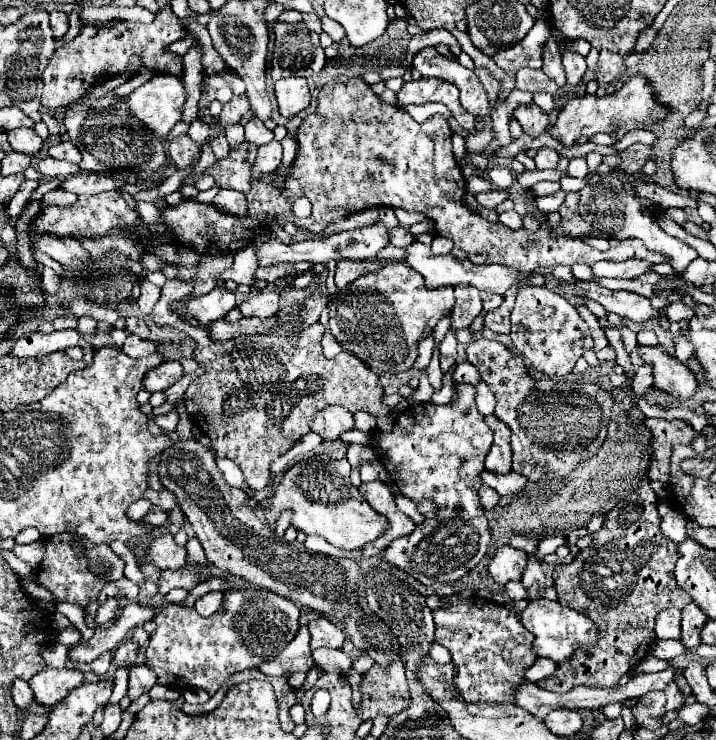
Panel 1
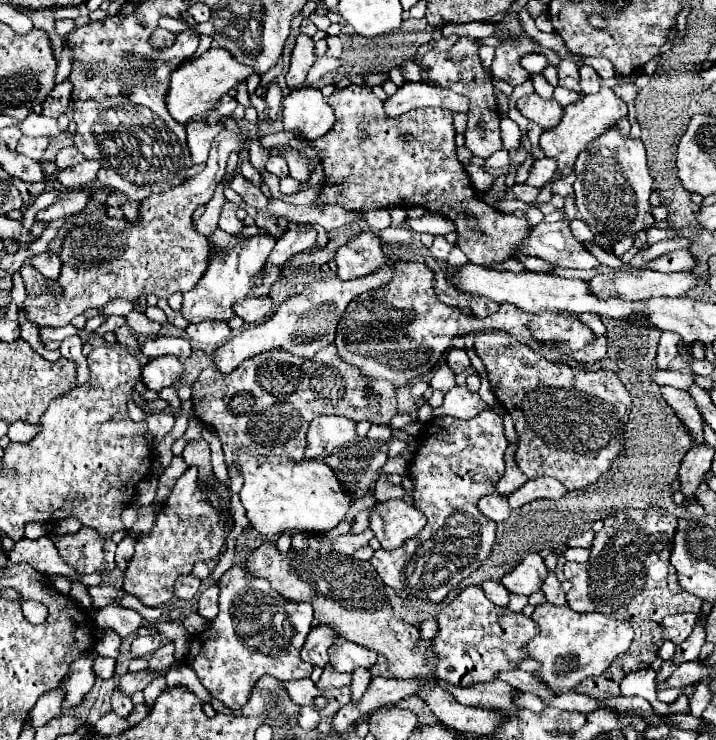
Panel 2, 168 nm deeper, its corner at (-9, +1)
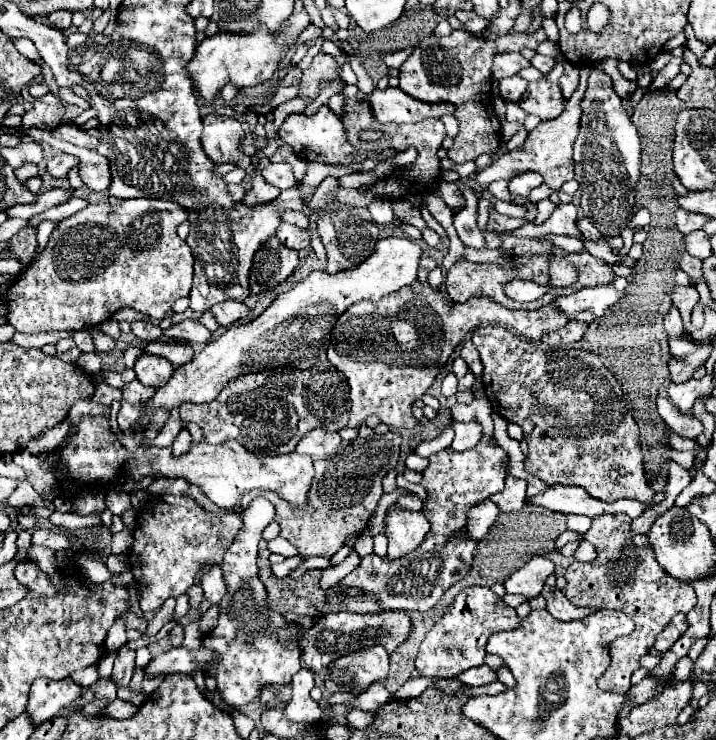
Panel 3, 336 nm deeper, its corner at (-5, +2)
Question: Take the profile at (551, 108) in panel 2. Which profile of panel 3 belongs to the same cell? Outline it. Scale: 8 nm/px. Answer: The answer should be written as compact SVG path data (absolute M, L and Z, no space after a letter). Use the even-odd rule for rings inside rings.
M542 77L536 83L530 83L524 97L518 101L518 105L526 113L538 115L542 121L556 119L564 111L564 97L560 93L560 87L550 83L546 77Z

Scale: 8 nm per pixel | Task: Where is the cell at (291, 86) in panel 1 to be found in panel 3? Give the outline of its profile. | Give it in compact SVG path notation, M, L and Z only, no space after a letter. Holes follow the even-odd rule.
M320 107L320 111L312 117L302 115L302 113L288 115L286 121L282 123L278 135L294 149L294 153L298 157L302 157L306 161L318 161L318 163L326 163L326 165L352 165L352 163L364 163L368 159L366 151L358 151L354 145L350 145L344 123L328 107Z

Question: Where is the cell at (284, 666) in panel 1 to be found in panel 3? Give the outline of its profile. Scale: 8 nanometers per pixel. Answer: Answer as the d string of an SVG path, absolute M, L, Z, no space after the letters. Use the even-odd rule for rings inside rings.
M340 611L318 619L312 629L304 631L304 637L300 639L300 649L306 667L314 673L320 673L322 669L328 667L328 663L336 661L336 657L350 655L366 647L384 645L388 649L388 655L392 655L392 651L396 651L396 647L408 639L410 629L412 621L406 611L380 611L364 615L352 611Z

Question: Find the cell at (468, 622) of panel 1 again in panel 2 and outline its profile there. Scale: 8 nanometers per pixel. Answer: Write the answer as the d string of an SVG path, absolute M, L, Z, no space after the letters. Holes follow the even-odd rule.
M466 586L450 604L446 604L438 612L436 620L438 620L440 632L432 640L432 648L440 656L438 678L442 678L454 686L462 686L462 688L480 684L480 682L494 682L502 670L516 670L518 664L528 658L528 654L524 654L524 646L540 632L536 622L532 618L524 616L522 612L512 612L508 608L492 604L484 596L480 586Z

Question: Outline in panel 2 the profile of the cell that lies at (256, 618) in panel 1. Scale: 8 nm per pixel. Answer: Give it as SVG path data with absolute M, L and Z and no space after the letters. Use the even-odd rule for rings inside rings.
M238 562L228 572L224 572L224 576L220 578L220 612L218 612L218 616L206 626L204 632L192 636L190 648L184 656L184 660L196 672L200 682L208 688L208 692L216 700L220 700L230 710L240 710L248 700L250 690L254 688L258 678L264 674L270 674L282 682L310 678L312 666L300 658L300 648L312 628L310 624L312 624L312 604L310 602L286 600L276 590L272 590L266 580L254 578Z

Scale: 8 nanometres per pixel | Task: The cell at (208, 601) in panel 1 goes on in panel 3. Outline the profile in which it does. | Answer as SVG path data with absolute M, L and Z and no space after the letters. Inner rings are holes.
M214 565L210 571L206 571L202 575L202 589L204 589L204 595L206 599L216 605L222 601L222 597L226 595L226 581L224 581L224 575L222 575L222 569L218 565Z

